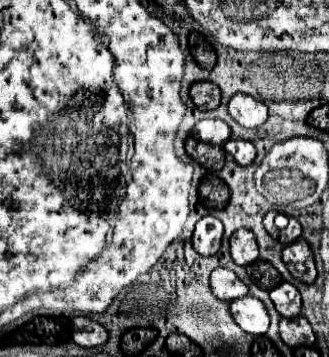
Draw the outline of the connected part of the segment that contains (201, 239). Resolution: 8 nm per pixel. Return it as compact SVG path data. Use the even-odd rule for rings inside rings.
M213 215L203 217L193 231L193 249L199 255L215 255L221 247L223 225Z

